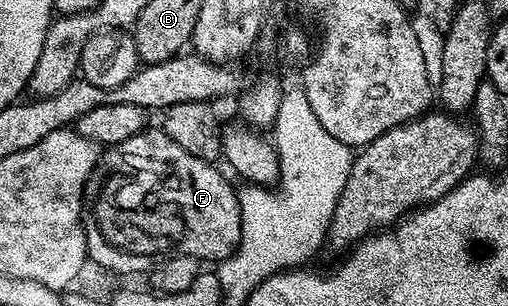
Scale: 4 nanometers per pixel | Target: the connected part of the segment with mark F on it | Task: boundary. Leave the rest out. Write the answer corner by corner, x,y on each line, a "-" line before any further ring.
153,126
147,127
140,134
136,134
132,138
128,138
124,142
120,142
119,144
109,145
109,147
107,147
105,151
101,153
101,156
98,160
98,164
92,170
90,177
87,178
86,182
85,195
84,195
84,227
87,236
87,257
89,257
89,259
93,262
95,260
95,262
98,263
100,267
107,268
107,270
110,272
115,272
115,274
118,276
132,275
134,272
134,263
136,263
137,260
144,259
145,256
158,256
158,255
166,256
162,258
170,258
175,256
184,256
187,258
193,258
193,256
195,256
195,258
198,260
214,260
213,262
221,262
223,260
228,259
228,257
232,253
237,252
238,243
240,242
240,238
242,237
242,223
240,222
240,210
242,208
238,204
238,192
236,191
236,188
233,188
233,186
230,185
229,182
226,181
225,178
222,177
221,174
218,173
216,169
214,169
214,167
215,165
211,163
211,161
202,160
199,157
194,157
192,154
188,154
187,150
184,150
183,147
178,146
176,142
174,142
166,132
164,132
163,130
159,130
157,127
156,129
154,129

